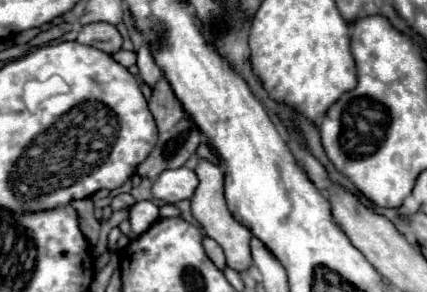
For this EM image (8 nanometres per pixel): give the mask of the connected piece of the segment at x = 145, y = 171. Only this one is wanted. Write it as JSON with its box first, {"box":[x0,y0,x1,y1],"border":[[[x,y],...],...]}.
{"box":[136,77,200,179],"border":[[[162,77],[160,81],[158,81],[158,85],[154,85],[154,89],[152,89],[152,99],[150,99],[150,111],[152,111],[152,115],[154,115],[154,121],[156,121],[156,125],[158,125],[158,143],[156,143],[156,147],[150,151],[150,155],[138,165],[138,169],[136,169],[136,173],[140,175],[140,177],[148,177],[148,179],[156,179],[162,171],[166,171],[166,169],[178,169],[178,167],[182,167],[190,157],[192,157],[192,153],[196,151],[196,147],[200,145],[200,131],[198,131],[198,127],[190,121],[190,117],[182,111],[182,107],[180,107],[180,103],[178,103],[178,99],[174,97],[174,93],[172,93],[172,89],[170,89],[170,85],[168,85],[168,81]]]}

